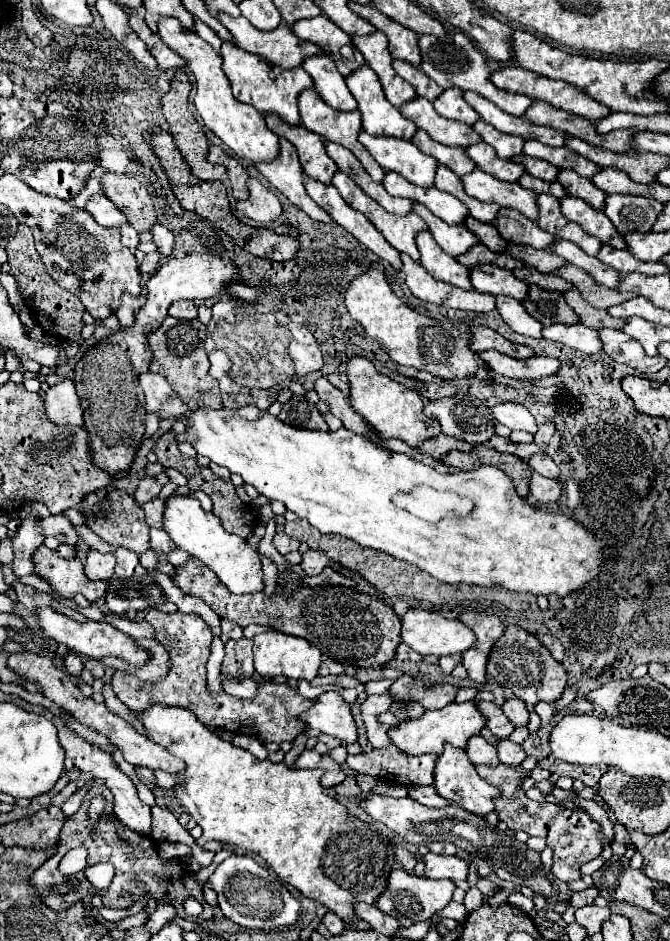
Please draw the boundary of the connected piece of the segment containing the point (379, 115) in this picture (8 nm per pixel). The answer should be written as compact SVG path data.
M363 66L347 78L347 86L353 98L359 104L363 116L363 130L371 136L393 136L411 140L415 134L415 124L403 118L401 112L385 98L385 92L379 84L379 76Z

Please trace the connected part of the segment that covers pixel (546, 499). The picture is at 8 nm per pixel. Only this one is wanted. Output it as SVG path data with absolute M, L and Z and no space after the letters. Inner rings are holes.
M533 472L531 480L529 480L529 494L537 504L549 504L561 496L561 486L557 480L545 478L545 476Z

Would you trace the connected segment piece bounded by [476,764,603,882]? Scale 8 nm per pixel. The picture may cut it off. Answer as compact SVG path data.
M499 764L495 768L487 768L485 765L476 766L479 770L481 778L487 780L487 770L489 770L489 782L495 784L501 790L501 798L495 800L495 812L499 816L501 822L507 824L507 828L511 830L523 830L529 836L541 836L545 838L547 846L553 848L553 874L557 880L561 882L569 882L569 880L579 880L581 872L579 868L597 858L603 850L601 842L599 842L599 822L595 822L585 810L569 810L561 804L539 804L533 802L525 796L525 792L519 788L521 784L521 772L517 768Z

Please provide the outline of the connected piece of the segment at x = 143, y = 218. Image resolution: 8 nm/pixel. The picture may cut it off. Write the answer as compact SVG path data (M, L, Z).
M105 172L101 176L101 188L137 232L147 232L157 222L151 194L137 178Z

